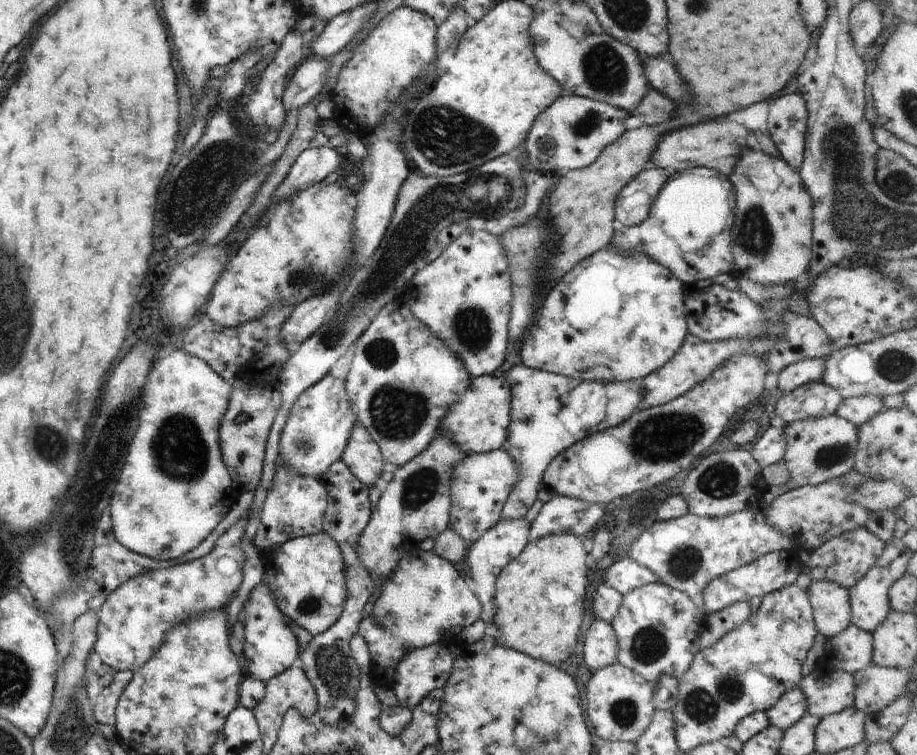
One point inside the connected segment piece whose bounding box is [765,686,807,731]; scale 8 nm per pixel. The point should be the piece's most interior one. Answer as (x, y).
(790, 708)

